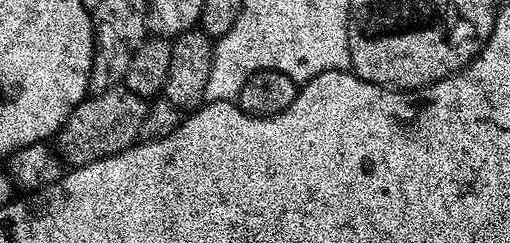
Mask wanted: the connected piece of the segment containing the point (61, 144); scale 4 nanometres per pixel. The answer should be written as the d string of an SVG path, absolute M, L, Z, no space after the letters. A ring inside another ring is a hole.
M118 84L82 99L56 135L56 150L67 167L87 166L96 160L116 156L137 146L142 135L148 107L147 99L136 96L125 85Z

